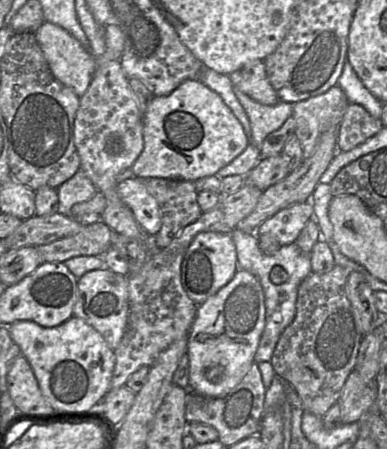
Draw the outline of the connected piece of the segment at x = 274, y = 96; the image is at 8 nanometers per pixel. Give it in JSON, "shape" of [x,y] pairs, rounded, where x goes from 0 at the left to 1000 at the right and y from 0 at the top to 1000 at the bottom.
{"shape":[[[654,136],[594,167],[607,198],[641,212],[661,227],[703,236],[724,218],[693,178],[682,136]]]}

